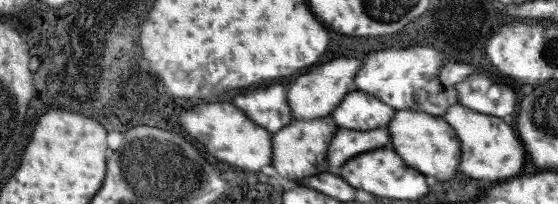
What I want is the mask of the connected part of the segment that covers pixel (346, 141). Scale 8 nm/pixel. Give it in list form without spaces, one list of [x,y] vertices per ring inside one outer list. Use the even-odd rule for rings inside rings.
[[[337,128],[331,141],[328,141],[327,163],[331,167],[329,171],[337,173],[339,171],[337,167],[343,165],[353,155],[361,151],[369,151],[373,147],[383,147],[385,141],[389,143],[388,131],[386,128],[375,129],[375,131],[345,131],[345,129]]]

